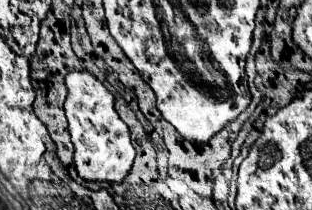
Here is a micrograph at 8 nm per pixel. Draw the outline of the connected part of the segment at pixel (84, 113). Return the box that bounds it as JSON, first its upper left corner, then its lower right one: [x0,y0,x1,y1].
[64,71,134,183]

